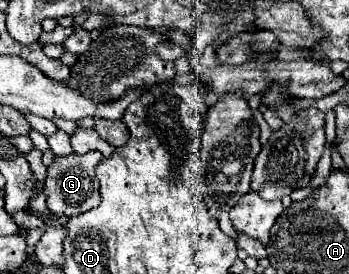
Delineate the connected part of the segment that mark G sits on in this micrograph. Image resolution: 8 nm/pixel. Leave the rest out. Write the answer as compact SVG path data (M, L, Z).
M86 152L86 154L68 154L68 156L54 156L54 162L48 166L46 172L46 194L48 194L48 210L58 218L72 218L84 214L88 208L94 208L100 202L98 192L98 178L96 166L104 160L100 152Z

